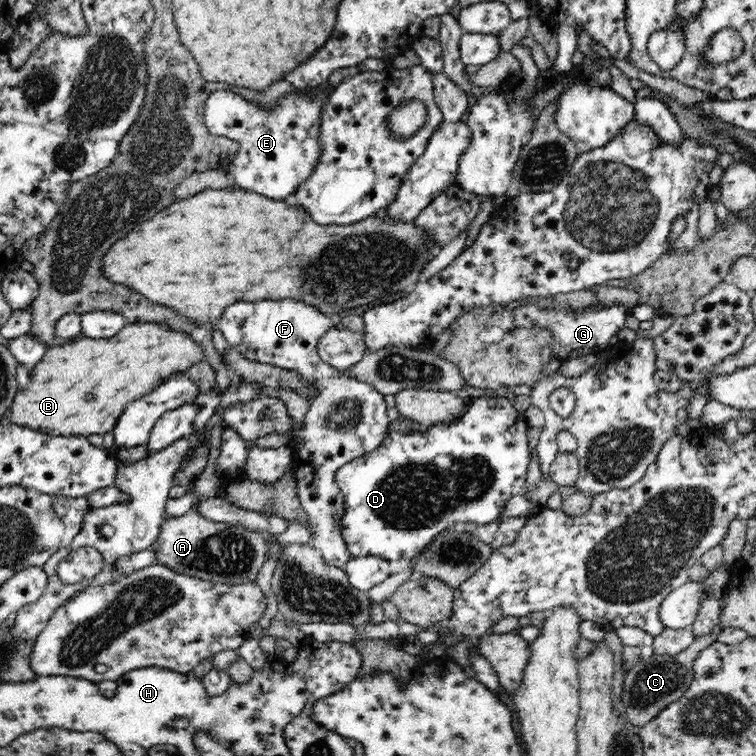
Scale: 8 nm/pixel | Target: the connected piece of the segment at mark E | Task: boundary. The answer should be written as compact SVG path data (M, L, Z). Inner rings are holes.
M217 90L210 94L205 102L204 125L216 137L228 137L239 142L238 152L229 164L227 172L237 182L237 186L244 191L252 191L263 197L282 201L302 184L312 170L316 168L316 160L320 156L320 115L323 104L327 101L326 95L319 97L306 97L304 90L296 95L287 94L279 100L278 106L273 109L259 108L259 104L252 103L243 95L234 91Z

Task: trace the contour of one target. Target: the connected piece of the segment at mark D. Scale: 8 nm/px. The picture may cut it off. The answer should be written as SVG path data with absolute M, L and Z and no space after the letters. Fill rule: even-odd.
M494 392L473 398L464 414L454 422L438 422L424 429L414 426L407 432L389 429L378 449L345 464L335 476L344 495L344 514L336 518L336 525L350 556L410 560L456 522L476 522L477 525L494 522L513 495L524 493L530 460L528 429L512 399Z

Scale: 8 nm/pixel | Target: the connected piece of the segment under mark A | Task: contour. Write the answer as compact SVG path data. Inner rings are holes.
M191 506L182 516L169 516L165 520L151 549L155 552L155 560L174 572L228 586L240 586L256 582L256 574L266 562L266 541L263 533L240 525L208 520L196 506Z

